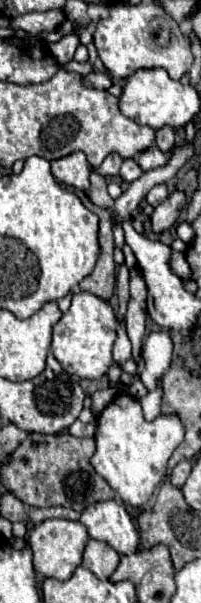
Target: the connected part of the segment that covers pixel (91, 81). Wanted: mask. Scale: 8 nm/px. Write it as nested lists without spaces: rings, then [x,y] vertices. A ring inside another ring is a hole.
[[[92,72],[88,76],[84,76],[84,84],[90,88],[104,88],[108,90],[112,86],[112,80],[108,74],[100,74],[100,72]]]

